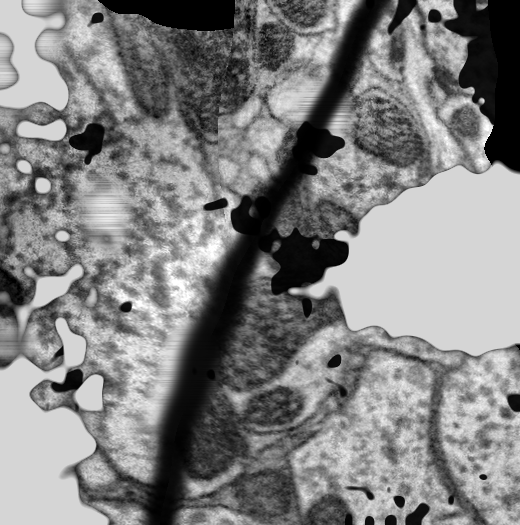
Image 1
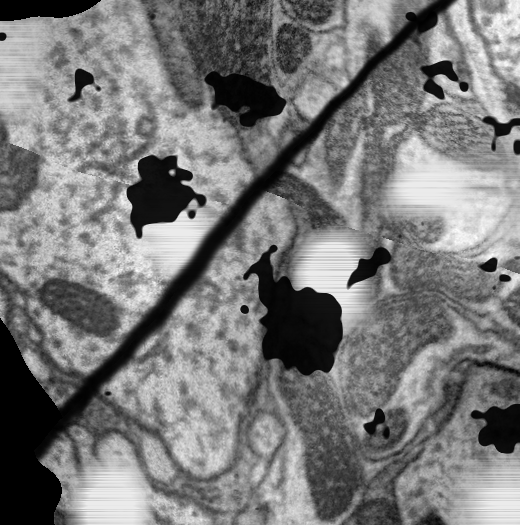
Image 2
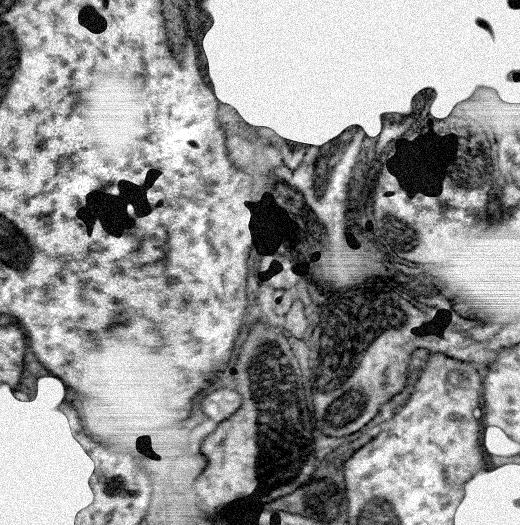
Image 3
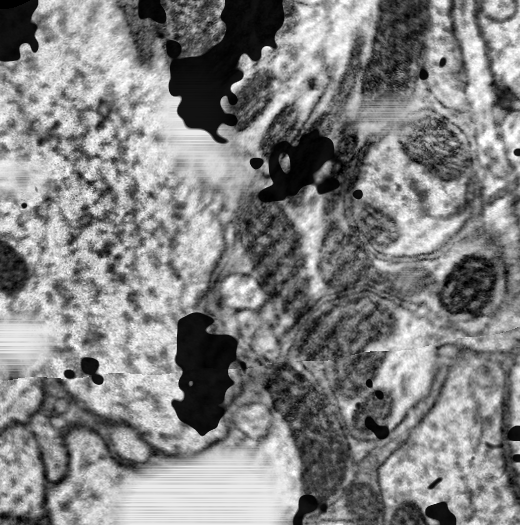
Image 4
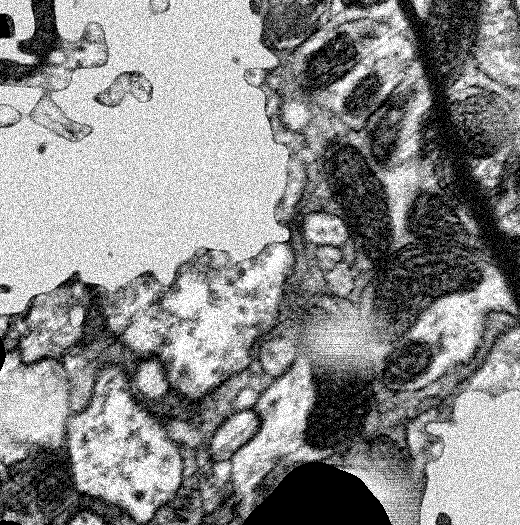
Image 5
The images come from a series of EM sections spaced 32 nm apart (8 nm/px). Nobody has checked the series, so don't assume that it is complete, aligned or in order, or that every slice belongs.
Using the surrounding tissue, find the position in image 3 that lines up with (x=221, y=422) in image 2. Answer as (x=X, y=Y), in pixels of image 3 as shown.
(x=174, y=390)

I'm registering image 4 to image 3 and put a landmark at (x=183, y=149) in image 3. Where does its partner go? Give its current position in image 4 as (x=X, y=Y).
(x=156, y=168)

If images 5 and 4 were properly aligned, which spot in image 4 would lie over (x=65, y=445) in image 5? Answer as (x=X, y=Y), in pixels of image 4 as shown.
(x=46, y=519)

